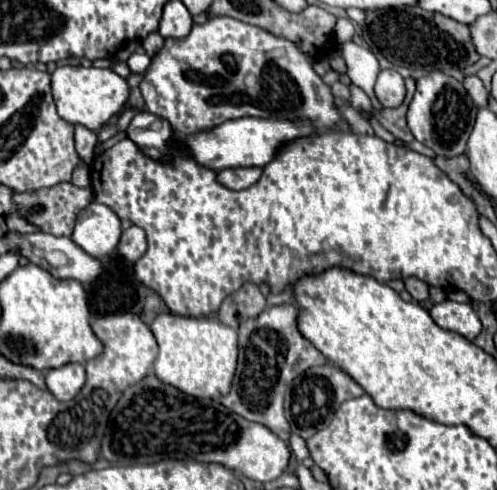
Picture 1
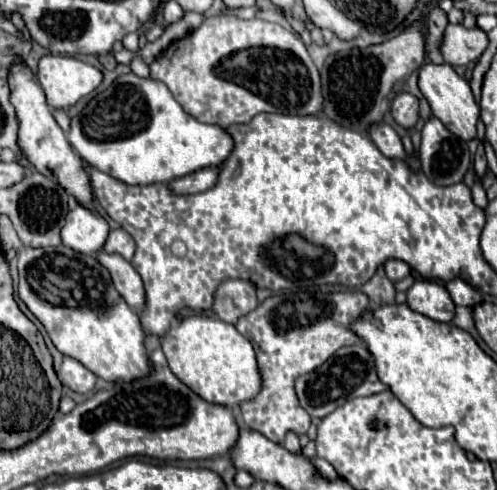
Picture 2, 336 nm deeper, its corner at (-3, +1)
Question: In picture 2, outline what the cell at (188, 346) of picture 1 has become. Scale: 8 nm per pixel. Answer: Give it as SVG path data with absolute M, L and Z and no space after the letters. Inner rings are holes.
M193 315L171 327L161 341L171 371L209 403L235 407L253 399L263 385L253 345L229 323L207 315Z

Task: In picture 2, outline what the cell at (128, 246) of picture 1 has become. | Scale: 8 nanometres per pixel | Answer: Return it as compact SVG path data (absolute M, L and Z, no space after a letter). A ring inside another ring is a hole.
M115 229L107 237L105 251L107 253L119 253L127 261L131 261L133 253L135 253L135 241L133 241L133 237L125 229Z

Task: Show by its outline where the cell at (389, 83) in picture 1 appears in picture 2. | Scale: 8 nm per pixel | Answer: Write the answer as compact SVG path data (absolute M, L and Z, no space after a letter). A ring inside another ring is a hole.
M399 93L391 103L391 115L397 125L413 129L419 119L419 99L411 93Z

